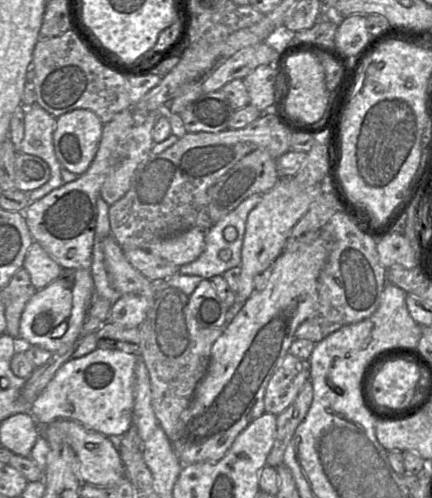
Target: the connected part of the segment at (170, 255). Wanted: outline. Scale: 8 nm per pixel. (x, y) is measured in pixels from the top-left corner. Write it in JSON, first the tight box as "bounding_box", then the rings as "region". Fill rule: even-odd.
{"bounding_box":[147,228,206,266],"region":[[[191,228],[179,234],[151,243],[147,250],[177,266],[196,260],[205,247],[206,230]]]}

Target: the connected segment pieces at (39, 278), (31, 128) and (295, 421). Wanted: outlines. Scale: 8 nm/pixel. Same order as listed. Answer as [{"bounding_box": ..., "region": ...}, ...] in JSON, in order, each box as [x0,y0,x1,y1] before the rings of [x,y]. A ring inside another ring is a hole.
[{"bounding_box":[23,240,63,290],"region":[[[34,240],[25,255],[23,268],[28,272],[30,280],[36,290],[42,289],[54,281],[63,269]]]},{"bounding_box":[17,105,64,202],"region":[[[37,105],[24,108],[26,109],[24,138],[17,152],[37,156],[44,160],[50,168],[49,180],[37,189],[27,192],[29,200],[32,202],[62,186],[64,182],[61,176],[61,165],[56,157],[53,144],[53,133],[57,118]]]},{"bounding_box":[267,380,313,468],"region":[[[308,380],[300,390],[294,402],[276,416],[276,433],[273,447],[267,457],[267,466],[276,468],[283,463],[284,452],[292,439],[296,428],[306,417],[313,400],[313,387]]]}]

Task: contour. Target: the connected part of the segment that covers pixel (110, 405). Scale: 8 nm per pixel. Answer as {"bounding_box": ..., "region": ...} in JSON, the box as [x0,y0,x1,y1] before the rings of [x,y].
{"bounding_box":[30,348,139,437],"region":[[[97,348],[80,358],[69,359],[59,368],[55,376],[36,398],[30,413],[41,426],[41,429],[55,420],[64,419],[76,421],[107,437],[121,437],[133,423],[134,368],[138,358],[139,353]]]}

